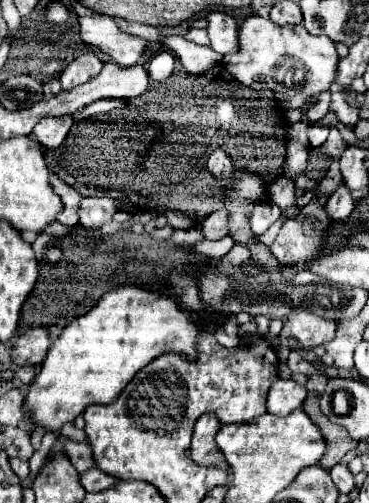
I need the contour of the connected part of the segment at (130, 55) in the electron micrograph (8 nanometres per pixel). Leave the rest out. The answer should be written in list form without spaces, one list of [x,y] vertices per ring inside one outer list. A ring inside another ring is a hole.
[[[109,16],[79,18],[79,36],[85,44],[109,54],[119,66],[137,64],[149,46],[149,40],[123,32]]]

